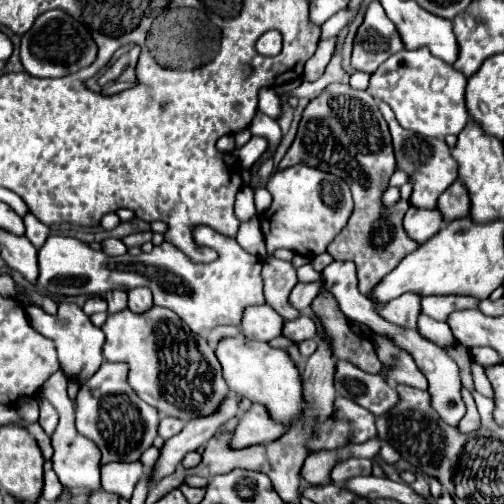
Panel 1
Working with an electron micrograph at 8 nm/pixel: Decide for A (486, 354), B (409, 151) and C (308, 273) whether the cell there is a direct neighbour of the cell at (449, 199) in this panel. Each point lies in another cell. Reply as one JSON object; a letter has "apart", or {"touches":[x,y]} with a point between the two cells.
{"A":"apart","B":{"touches":[443,192]},"C":"apart"}

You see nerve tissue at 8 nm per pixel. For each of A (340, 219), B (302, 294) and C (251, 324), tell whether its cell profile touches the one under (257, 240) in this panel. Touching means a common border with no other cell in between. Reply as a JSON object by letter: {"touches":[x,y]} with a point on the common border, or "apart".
{"A":{"touches":[263,235]},"B":"apart","C":"apart"}

